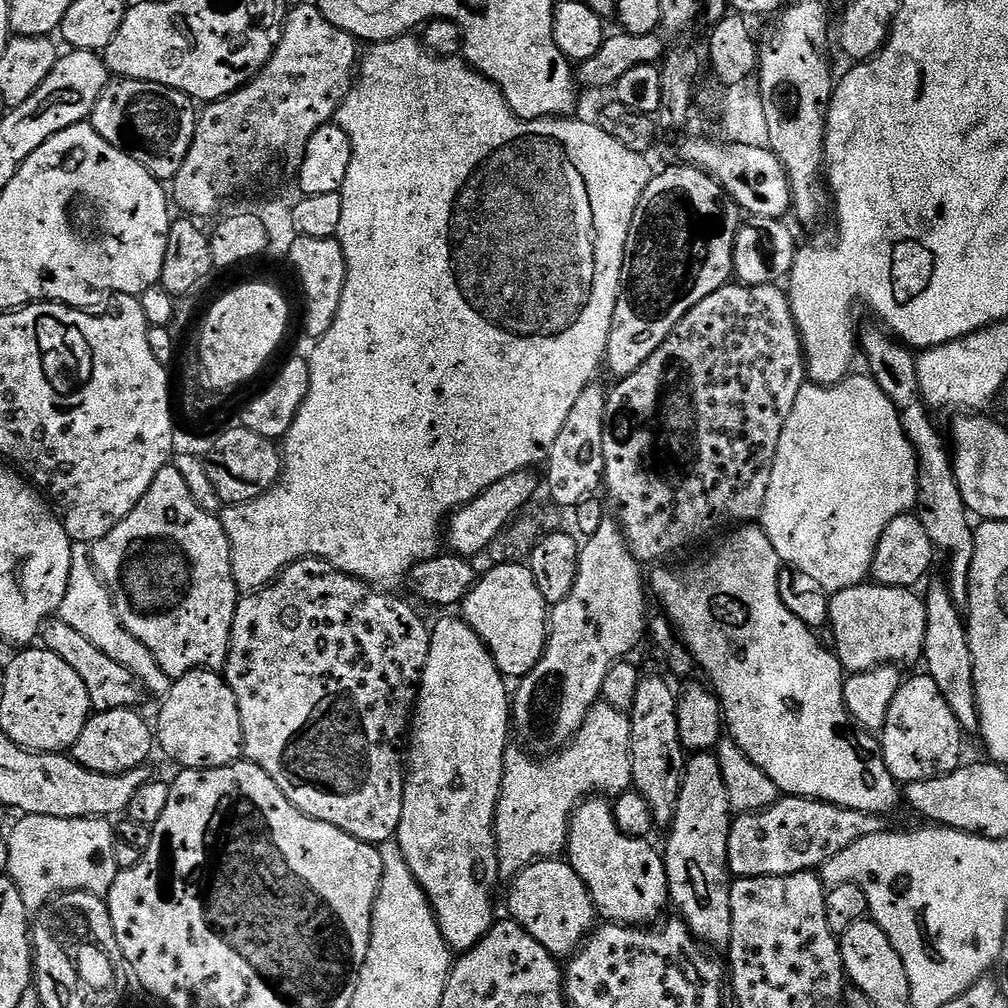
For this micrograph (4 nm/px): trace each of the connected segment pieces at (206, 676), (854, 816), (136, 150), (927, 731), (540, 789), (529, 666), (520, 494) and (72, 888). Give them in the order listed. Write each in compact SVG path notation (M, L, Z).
M216 670L187 672L173 683L168 695L163 697L160 717L154 720L154 732L158 737L158 748L165 752L174 763L185 768L221 768L237 763L244 756L242 738L242 718L238 714L238 702L234 690L230 690L227 680Z
M784 796L777 799L776 803L771 804L769 808L759 810L749 810L743 814L737 815L732 822L730 830L730 838L728 839L728 871L733 877L743 878L745 876L789 876L790 874L798 874L799 872L811 872L813 870L823 869L824 863L830 858L834 858L838 854L842 854L842 850L846 850L846 846L854 846L854 842L858 842L867 836L873 836L879 832L889 831L889 817L878 812L863 812L862 810L850 810L849 808L839 808L836 804L827 804L825 800L809 800L807 796Z
M113 79L102 90L94 106L90 123L110 146L130 154L134 162L146 166L150 175L170 182L178 174L192 145L198 112L193 101L178 90L154 82Z
M927 674L919 675L901 683L894 702L890 702L890 714L886 714L882 729L884 761L892 777L904 784L944 776L962 764L962 729L958 718L954 718L954 710L946 706L946 698L942 698L931 678Z
M598 702L588 711L584 725L576 731L572 743L567 744L560 751L543 758L529 754L520 746L509 746L504 751L504 773L502 774L500 797L496 803L496 823L494 825L501 877L514 877L535 860L559 857L565 851L568 843L568 825L572 814L585 798L593 794L615 798L632 788L631 729L632 722L629 713L614 710L614 706Z
M498 564L489 567L489 572L479 577L472 589L462 601L462 619L482 638L484 645L490 650L498 670L505 678L519 678L530 674L544 653L548 641L548 622L550 606L542 598L542 590L538 590L538 582L534 582L534 574L524 564Z
M525 470L506 474L502 482L494 482L482 493L476 496L468 504L461 504L456 511L452 513L446 524L446 544L448 544L453 553L465 558L473 558L485 551L492 539L510 523L513 518L520 515L521 511L533 503L532 495L536 492L535 471Z
M21 815L20 821L13 826L12 829L6 833L8 842L8 871L6 873L7 879L12 879L12 888L18 894L22 894L22 902L26 905L29 913L35 914L39 912L43 904L47 904L54 896L60 895L62 892L89 892L95 896L104 898L107 897L110 886L114 886L114 878L118 871L116 863L114 862L114 842L112 841L112 834L114 831L113 825L107 819L98 816L87 816L86 818L50 818L49 816L26 816Z

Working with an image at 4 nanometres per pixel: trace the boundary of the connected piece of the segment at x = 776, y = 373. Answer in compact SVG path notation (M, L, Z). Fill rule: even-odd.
M729 282L729 283L727 283L727 284L725 284L725 285L724 285L724 287L722 287L722 288L719 288L719 289L718 289L718 290L714 290L714 294L710 294L710 295L709 295L709 296L707 296L707 297L706 297L706 298L702 298L702 302L698 302L698 306L694 306L694 310L690 310L690 311L689 311L689 312L688 312L688 313L686 313L686 315L685 315L685 316L683 316L683 318L682 318L682 319L680 319L680 321L679 321L679 322L678 322L678 326L674 326L674 330L673 330L673 331L672 331L672 333L671 333L671 334L670 334L670 335L669 335L669 336L667 336L667 338L666 338L666 339L664 339L664 341L663 341L663 342L662 342L662 346L658 346L658 350L654 350L654 354L650 354L650 358L646 358L646 362L645 362L645 363L644 363L644 365L643 365L643 366L642 366L642 367L641 367L641 368L640 368L640 369L639 369L639 370L637 370L637 372L635 372L635 373L634 373L634 374L630 374L630 375L629 375L629 376L625 376L625 377L623 377L623 379L621 379L621 380L620 380L620 381L619 381L619 383L617 383L617 384L620 384L620 385L618 385L618 386L617 386L617 388L616 388L616 389L614 389L614 390L613 390L613 389L611 389L611 391L609 391L609 392L608 392L608 409L607 409L607 410L606 410L606 418L605 418L605 419L604 419L604 483L603 483L603 485L602 485L602 488L603 488L603 491L604 491L604 492L605 492L605 493L606 493L606 492L607 492L607 491L608 491L608 496L609 496L609 497L608 497L608 496L607 496L607 499L608 499L608 500L609 500L609 501L610 501L610 504L611 504L611 500L610 500L610 499L612 499L612 504L613 504L613 506L614 506L614 507L616 507L616 513L614 513L614 516L615 516L615 519L616 519L616 520L617 520L617 521L618 521L618 523L619 523L619 525L620 525L620 531L621 531L621 532L623 532L623 534L624 534L624 538L625 538L625 540L627 540L627 542L628 542L628 549L629 549L629 550L631 550L631 551L632 551L632 552L633 552L633 553L634 553L634 555L635 555L635 556L636 556L636 558L637 558L637 560L639 560L639 561L641 561L641 562L647 562L647 560L656 560L656 561L652 561L652 562L660 562L660 561L663 561L663 560L660 560L660 559L662 559L662 558L663 558L663 556L668 556L668 555L670 555L670 554L671 554L671 552L676 552L676 551L678 551L678 550L679 550L679 548L688 548L688 547L690 547L690 546L691 546L691 544L696 544L696 543L698 543L698 542L699 542L699 540L704 540L704 539L706 539L706 538L707 538L707 536L708 536L708 535L710 535L710 534L711 534L711 532L716 532L716 531L718 531L718 530L719 530L719 528L724 528L724 527L725 527L725 528L724 528L724 529L727 529L727 528L728 528L728 527L729 527L729 526L743 526L743 525L745 525L745 524L750 524L750 523L753 523L753 522L756 522L756 521L759 521L759 519L760 519L760 515L761 515L761 514L762 514L762 510L763 510L763 509L764 509L764 503L765 503L765 502L766 502L766 490L770 490L770 474L771 474L771 473L772 473L772 471L773 471L773 470L774 470L774 458L775 458L775 457L776 457L776 455L777 455L777 454L778 454L778 442L779 442L779 441L780 441L780 439L781 439L781 438L782 438L782 430L783 430L783 429L784 429L784 427L785 427L785 426L786 426L786 418L790 418L790 410L794 410L794 398L798 398L798 390L802 390L802 386L803 386L803 385L804 385L804 383L805 383L805 382L806 382L806 361L805 361L805 359L804 359L804 346L803 346L803 343L802 343L802 341L801 341L801 339L800 339L800 330L799 330L799 328L797 328L797 326L796 326L796 323L795 323L795 322L794 322L794 314L793 314L793 313L792 313L792 307L791 307L791 306L790 306L790 302L789 302L789 301L788 301L788 293L787 293L787 291L785 291L785 289L784 289L784 288L783 288L783 287L780 287L780 286L777 286L777 285L775 285L775 284L767 284L767 285L766 285L766 286L750 286L750 285L749 285L749 284L741 284L741 283L739 283L739 282Z

